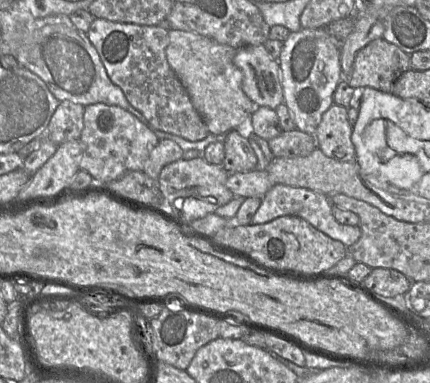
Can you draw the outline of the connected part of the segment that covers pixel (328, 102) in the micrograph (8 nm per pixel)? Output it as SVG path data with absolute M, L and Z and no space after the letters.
M324 28L290 32L283 42L278 59L284 103L289 108L296 129L314 135L323 114L333 104L333 94L343 79L341 51L330 40Z

